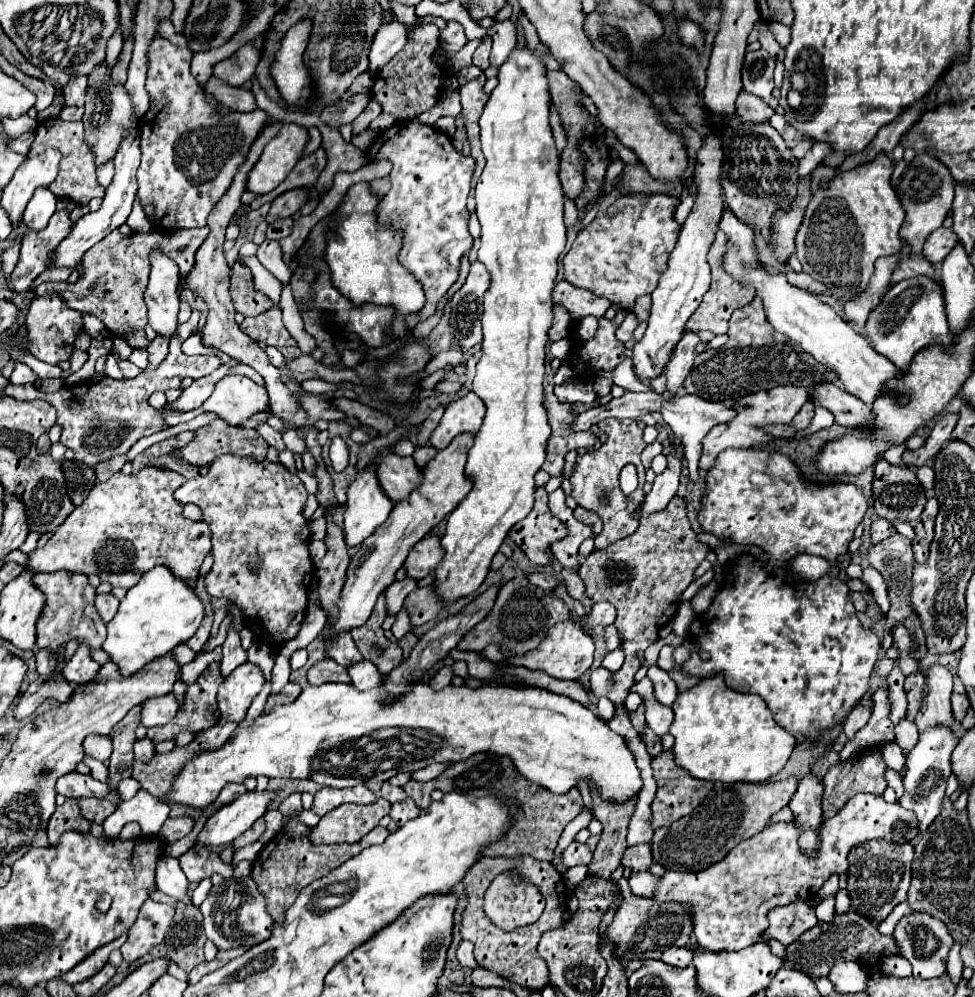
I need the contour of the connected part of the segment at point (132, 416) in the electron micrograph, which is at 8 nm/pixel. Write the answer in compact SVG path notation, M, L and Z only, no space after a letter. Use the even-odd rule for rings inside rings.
M193 310L191 320L178 326L175 335L171 338L169 354L159 364L159 368L145 370L133 380L117 382L113 378L107 378L103 382L83 382L77 386L65 384L53 394L41 392L33 384L23 384L23 386L7 384L3 394L11 396L15 400L47 400L51 406L55 406L55 410L57 410L55 424L61 426L61 442L75 452L75 460L79 460L87 466L95 466L117 454L125 454L139 438L149 436L163 428L161 414L155 408L151 408L147 402L147 398L155 390L177 388L177 382L181 382L181 374L189 376L193 380L199 380L221 366L221 358L217 358L217 356L185 356L181 352L183 340L192 335L193 330L198 327L199 314L201 314L199 310Z

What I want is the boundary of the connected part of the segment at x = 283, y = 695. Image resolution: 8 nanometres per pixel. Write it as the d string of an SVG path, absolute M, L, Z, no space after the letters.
M287 684L281 692L277 692L277 694L271 694L269 698L267 698L267 704L265 704L265 712L269 712L273 706L277 706L277 704L287 704L287 702L293 702L297 696L299 696L299 692L301 692L301 686L299 684Z

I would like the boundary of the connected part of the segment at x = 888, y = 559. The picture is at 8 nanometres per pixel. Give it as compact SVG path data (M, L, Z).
M893 534L869 550L867 562L885 578L889 586L891 608L887 612L885 628L889 630L901 620L909 620L911 616L915 618L915 610L909 606L911 572L915 562L911 540L901 534Z

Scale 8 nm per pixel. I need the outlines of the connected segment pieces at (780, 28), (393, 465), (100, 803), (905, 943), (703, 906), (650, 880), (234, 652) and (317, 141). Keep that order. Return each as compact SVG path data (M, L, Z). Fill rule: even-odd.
M767 22L767 26L769 26L769 30L775 34L775 40L777 40L781 46L789 44L789 36L791 36L791 28L789 28L789 26L783 26L783 24L779 24L779 22Z
M385 454L377 462L377 480L383 492L393 502L399 502L417 488L417 482L421 482L421 470L415 466L411 456L403 458L397 454Z
M81 798L81 812L83 816L89 820L89 822L95 822L95 824L103 824L107 816L111 816L117 806L109 800L97 800L97 798Z
M911 912L897 922L897 926L893 930L893 938L899 948L899 956L903 956L911 962L915 978L935 978L947 970L945 960L947 960L947 952L953 944L953 938L941 920L929 916L927 912Z
M857 794L837 816L823 822L817 858L805 858L799 852L799 830L793 822L769 824L765 832L759 832L753 840L743 840L721 862L703 872L665 872L659 876L653 898L689 906L693 936L699 942L699 950L737 952L755 944L769 928L769 910L797 900L811 900L831 874L845 874L847 854L853 846L873 838L905 844L913 842L917 836L919 824L911 810L905 810L899 802L889 804L875 794Z
M631 872L629 876L629 884L631 884L631 890L639 896L645 896L645 894L651 894L653 892L653 886L657 884L657 876L649 874L649 872Z
M233 604L229 608L229 614L233 616L233 624L231 624L229 636L227 636L225 644L223 644L223 658L221 658L221 674L223 674L223 678L227 678L237 666L241 666L241 662L243 664L247 662L247 652L241 648L241 642L239 642L239 630L243 628L243 618L241 618L243 614L237 612L237 608Z
M311 127L308 130L309 130L310 139L303 151L301 158L304 158L305 156L310 155L315 150L317 150L322 142L322 136L317 127Z

